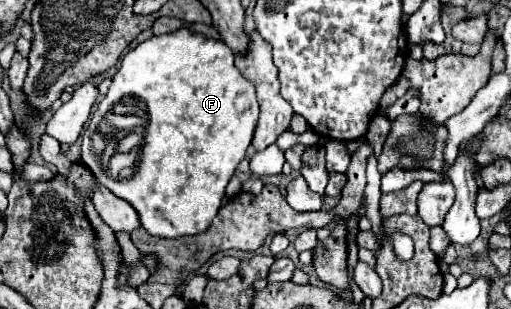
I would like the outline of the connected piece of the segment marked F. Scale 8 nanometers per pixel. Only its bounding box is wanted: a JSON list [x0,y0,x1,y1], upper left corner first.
[82,23,260,239]

